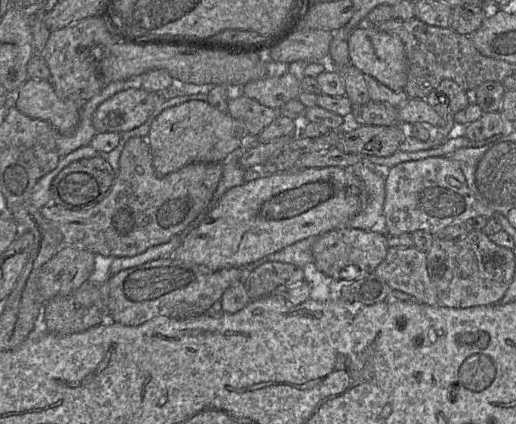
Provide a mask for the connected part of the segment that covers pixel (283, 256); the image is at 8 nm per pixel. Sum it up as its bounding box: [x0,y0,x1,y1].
[240,235,319,274]

